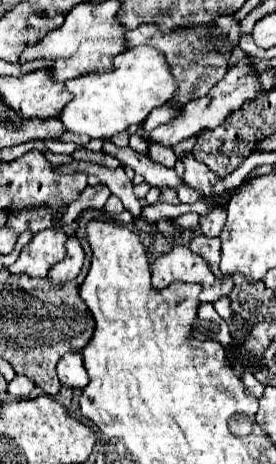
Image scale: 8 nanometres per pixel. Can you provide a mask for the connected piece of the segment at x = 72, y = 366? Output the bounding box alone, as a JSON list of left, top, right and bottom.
[58,353,88,387]

